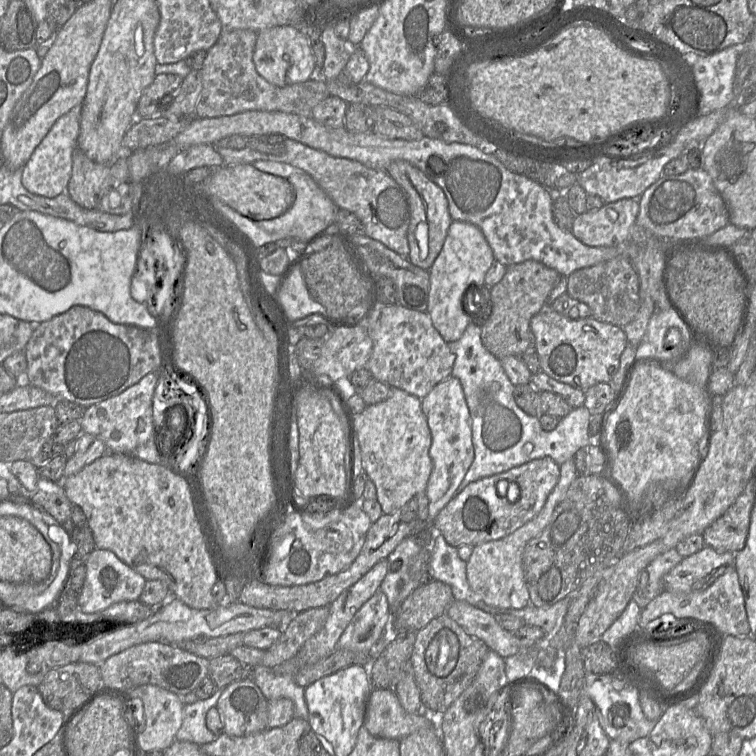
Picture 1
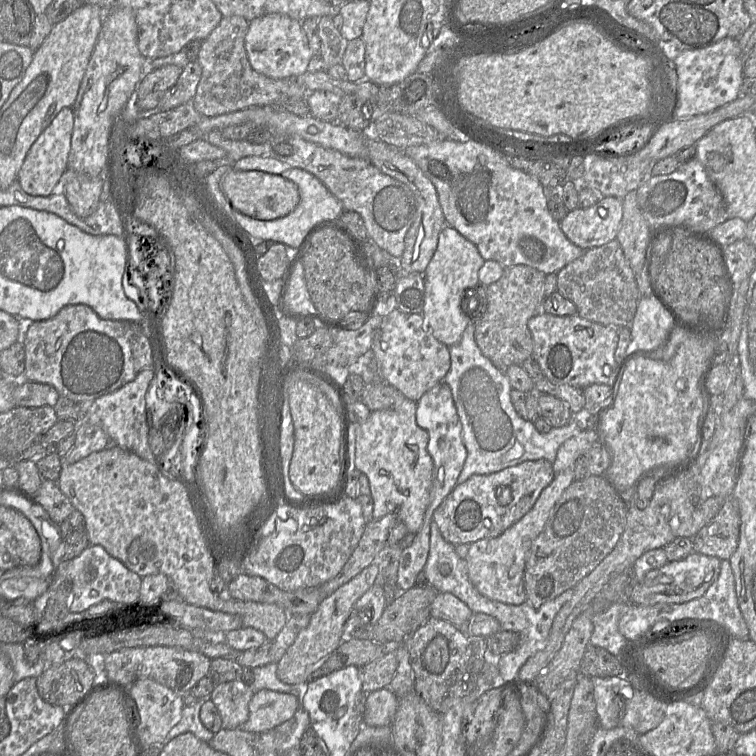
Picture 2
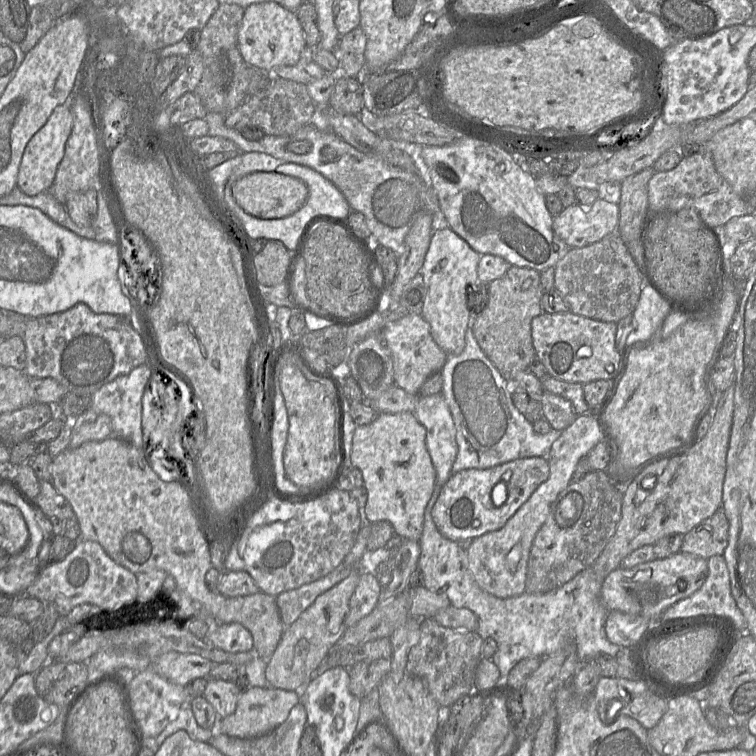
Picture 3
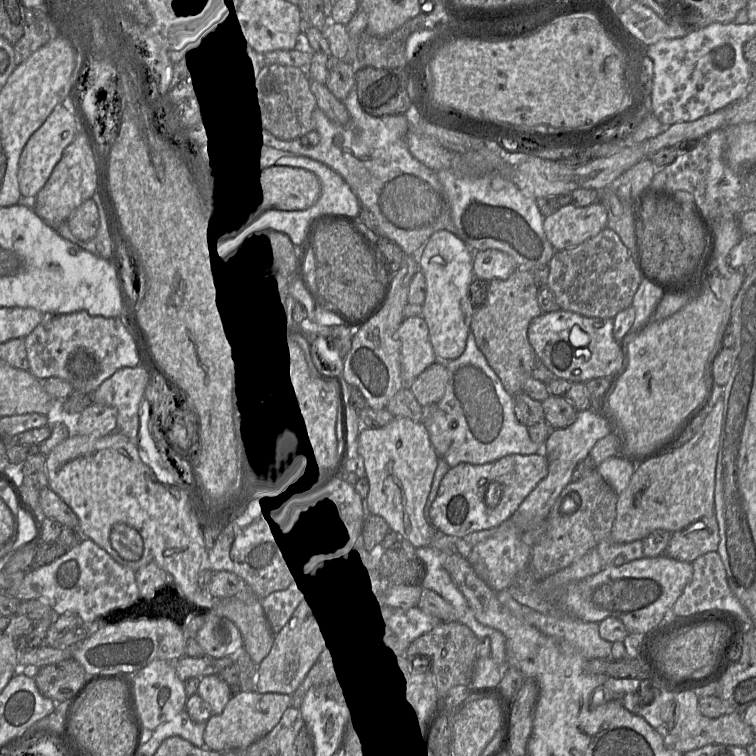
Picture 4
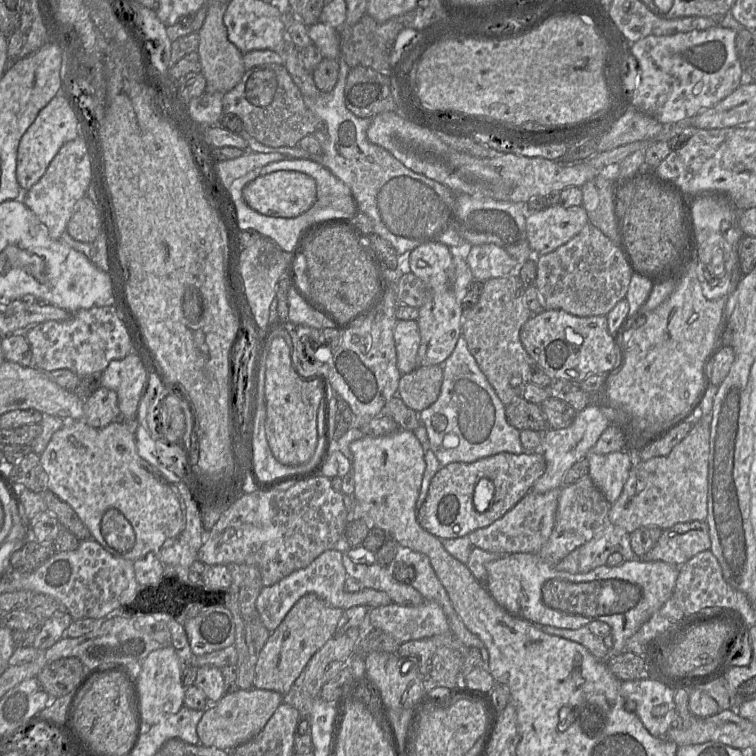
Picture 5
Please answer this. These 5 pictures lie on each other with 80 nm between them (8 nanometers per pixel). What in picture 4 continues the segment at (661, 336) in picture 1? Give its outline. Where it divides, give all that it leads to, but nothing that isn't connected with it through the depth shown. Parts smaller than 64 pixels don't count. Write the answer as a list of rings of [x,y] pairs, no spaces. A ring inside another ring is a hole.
[[[642,279],[631,305],[635,311],[635,321],[629,333],[639,331],[650,321],[662,297],[658,287],[650,281]]]

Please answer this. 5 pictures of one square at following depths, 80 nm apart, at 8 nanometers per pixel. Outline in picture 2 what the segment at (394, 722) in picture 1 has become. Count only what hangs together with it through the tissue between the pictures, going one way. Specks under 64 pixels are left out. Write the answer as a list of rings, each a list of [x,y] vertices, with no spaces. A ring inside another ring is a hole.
[[[389,687],[366,694],[363,721],[370,727],[390,726],[398,704],[399,699]]]

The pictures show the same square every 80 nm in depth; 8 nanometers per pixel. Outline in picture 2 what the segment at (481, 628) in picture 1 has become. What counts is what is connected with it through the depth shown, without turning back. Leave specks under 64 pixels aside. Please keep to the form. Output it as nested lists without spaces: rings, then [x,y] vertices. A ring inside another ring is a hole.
[[[438,592],[431,604],[430,615],[433,618],[443,619],[467,632],[467,624],[473,611],[460,599],[450,593]]]

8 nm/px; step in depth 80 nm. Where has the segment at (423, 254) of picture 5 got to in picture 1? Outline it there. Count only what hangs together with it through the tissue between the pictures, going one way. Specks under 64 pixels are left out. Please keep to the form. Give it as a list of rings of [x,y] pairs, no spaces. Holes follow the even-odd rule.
[[[453,220],[442,250],[429,269],[430,287],[426,311],[445,342],[459,340],[471,323],[470,313],[474,314],[474,310],[470,306],[470,301],[474,299],[474,306],[480,305],[477,289],[480,292],[485,286],[485,275],[494,262],[493,251],[482,231],[471,223]],[[473,291],[475,293],[468,297]]]

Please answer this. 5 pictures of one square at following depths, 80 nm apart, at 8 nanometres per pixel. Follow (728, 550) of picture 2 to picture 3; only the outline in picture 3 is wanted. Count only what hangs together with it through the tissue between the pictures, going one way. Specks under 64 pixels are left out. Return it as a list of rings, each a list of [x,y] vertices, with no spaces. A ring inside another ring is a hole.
[[[721,507],[684,535],[681,552],[708,560],[714,555],[723,555],[728,545],[728,538],[729,522]]]

